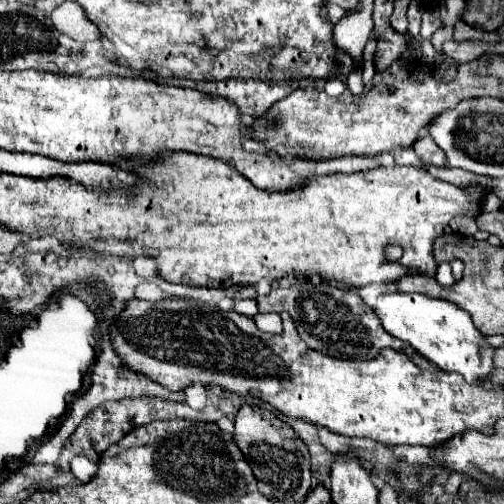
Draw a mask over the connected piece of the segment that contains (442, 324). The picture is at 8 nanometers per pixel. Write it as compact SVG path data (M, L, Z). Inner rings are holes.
M383 293L375 307L377 317L387 333L409 343L417 353L435 363L439 369L459 373L467 383L485 381L493 369L495 347L491 347L479 329L473 325L471 315L457 305L443 299L429 299L419 293Z

